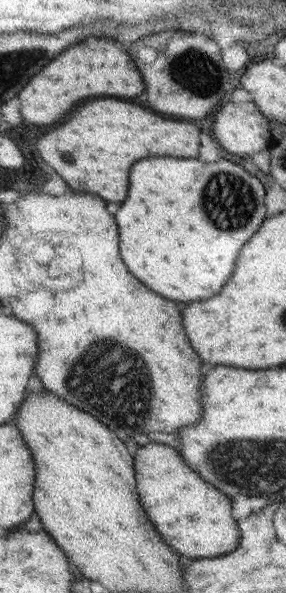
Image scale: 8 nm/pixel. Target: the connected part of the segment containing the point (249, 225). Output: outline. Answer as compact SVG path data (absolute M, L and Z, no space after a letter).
M151 157L151 159L137 161L131 167L131 173L129 173L129 197L125 199L121 209L115 213L115 221L119 225L119 251L121 251L121 259L125 261L127 269L141 283L145 283L151 291L157 291L165 299L171 299L171 301L175 299L175 301L185 301L185 303L209 299L209 297L217 295L221 291L221 287L229 281L229 277L231 277L231 273L235 269L235 259L237 259L241 247L253 237L257 227L261 227L261 223L265 221L263 199L265 199L263 183L257 177L253 177L251 173L247 173L243 166L231 163L227 159L221 159L217 163L205 163L205 161L199 161L199 159L175 159L175 157Z

